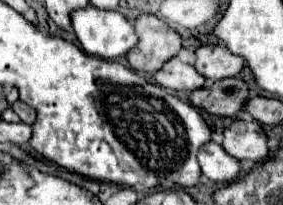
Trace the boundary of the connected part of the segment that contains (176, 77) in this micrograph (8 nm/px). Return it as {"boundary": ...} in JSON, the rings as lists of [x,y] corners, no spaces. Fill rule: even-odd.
{"boundary":[[[171,59],[163,65],[159,73],[153,75],[157,85],[173,91],[195,91],[207,85],[207,79],[195,71],[195,67],[183,63],[181,59]]]}

